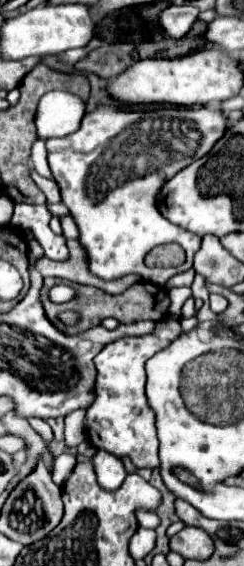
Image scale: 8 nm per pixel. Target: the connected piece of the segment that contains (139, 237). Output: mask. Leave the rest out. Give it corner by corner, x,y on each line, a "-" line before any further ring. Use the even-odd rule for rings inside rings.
98,107
94,113
84,115
76,133
46,141
50,171
60,185
62,203
70,209
80,231
78,243
88,255
90,273
96,273
100,279
118,279
128,273
144,279
166,279
192,267
200,237
170,225
156,207
156,195
178,171
204,157
226,127
226,115
212,107
164,107
156,111
-
162,243
178,243
186,249
186,261
176,269
148,269
144,255

